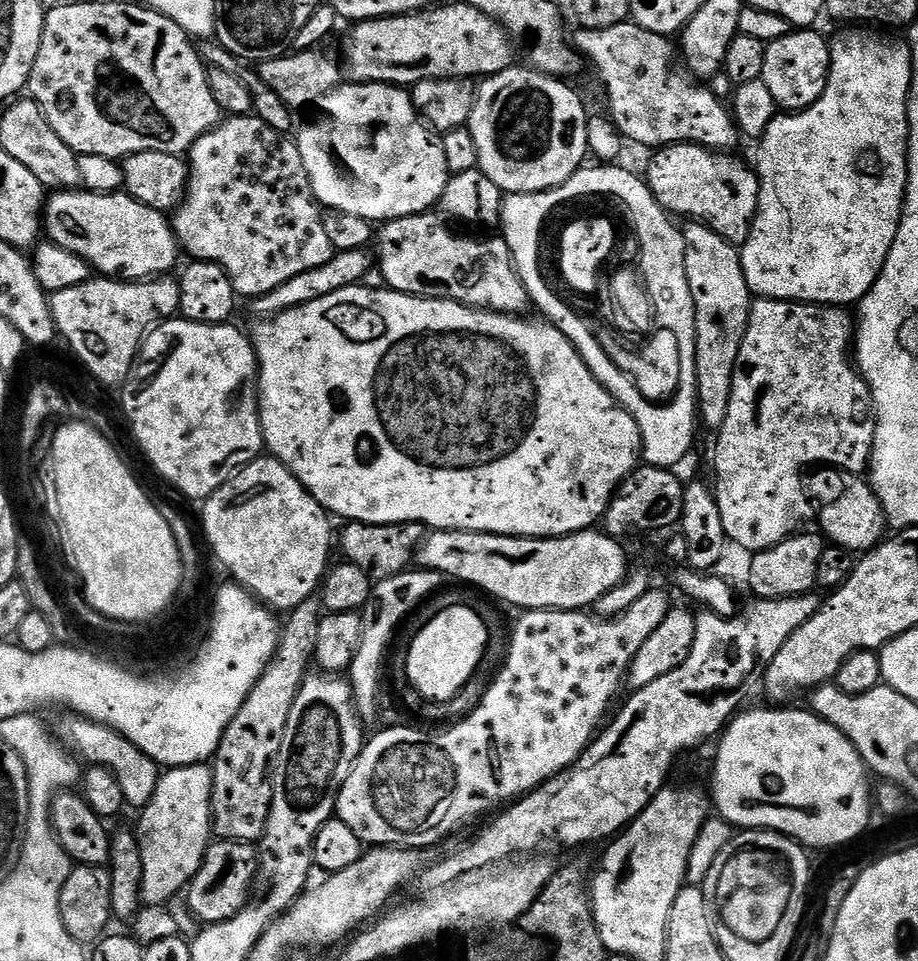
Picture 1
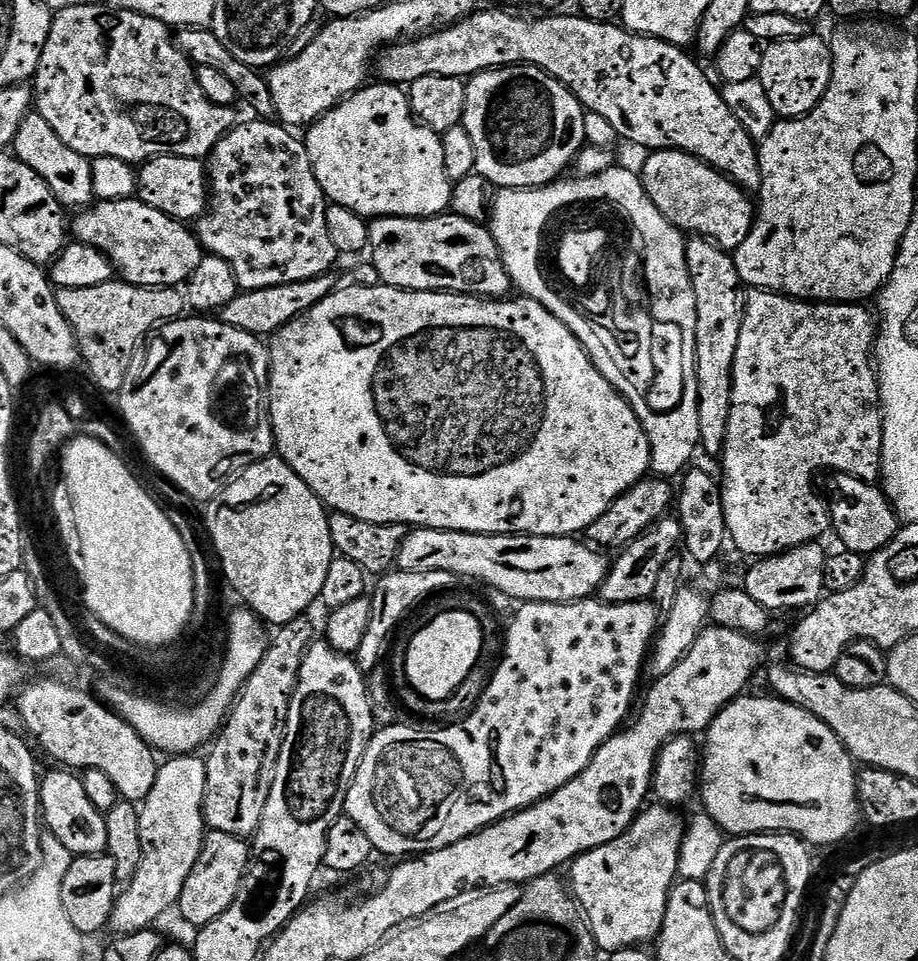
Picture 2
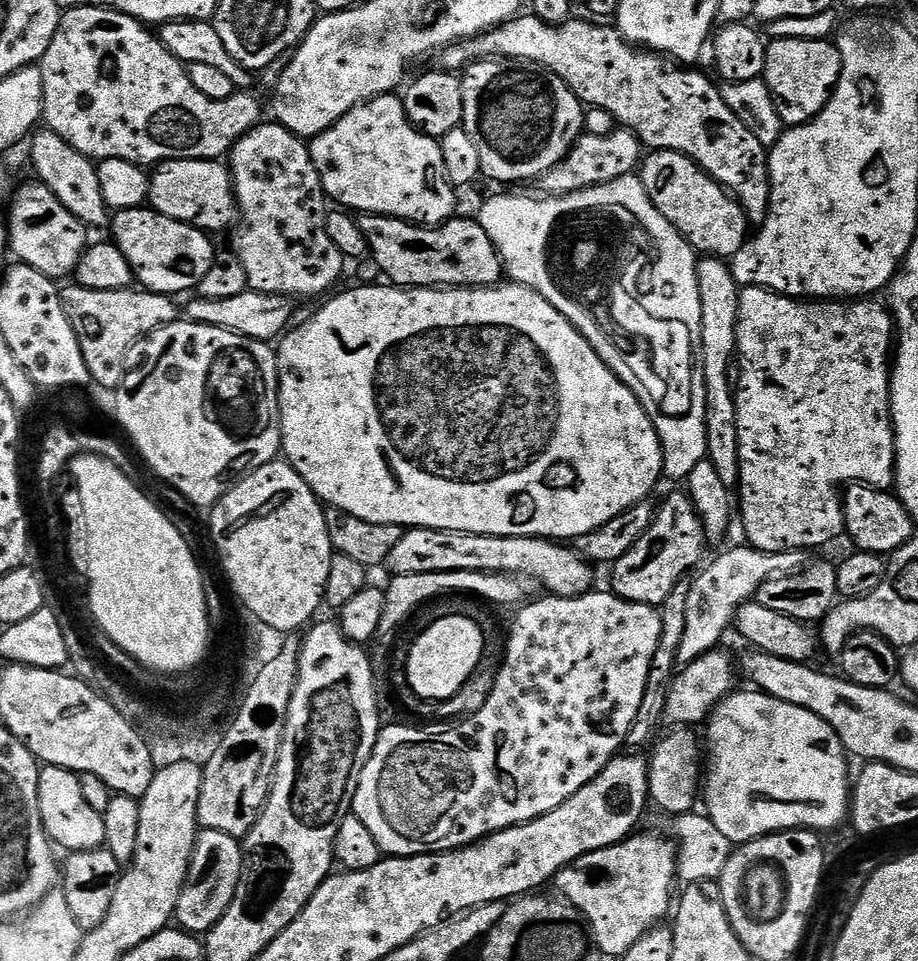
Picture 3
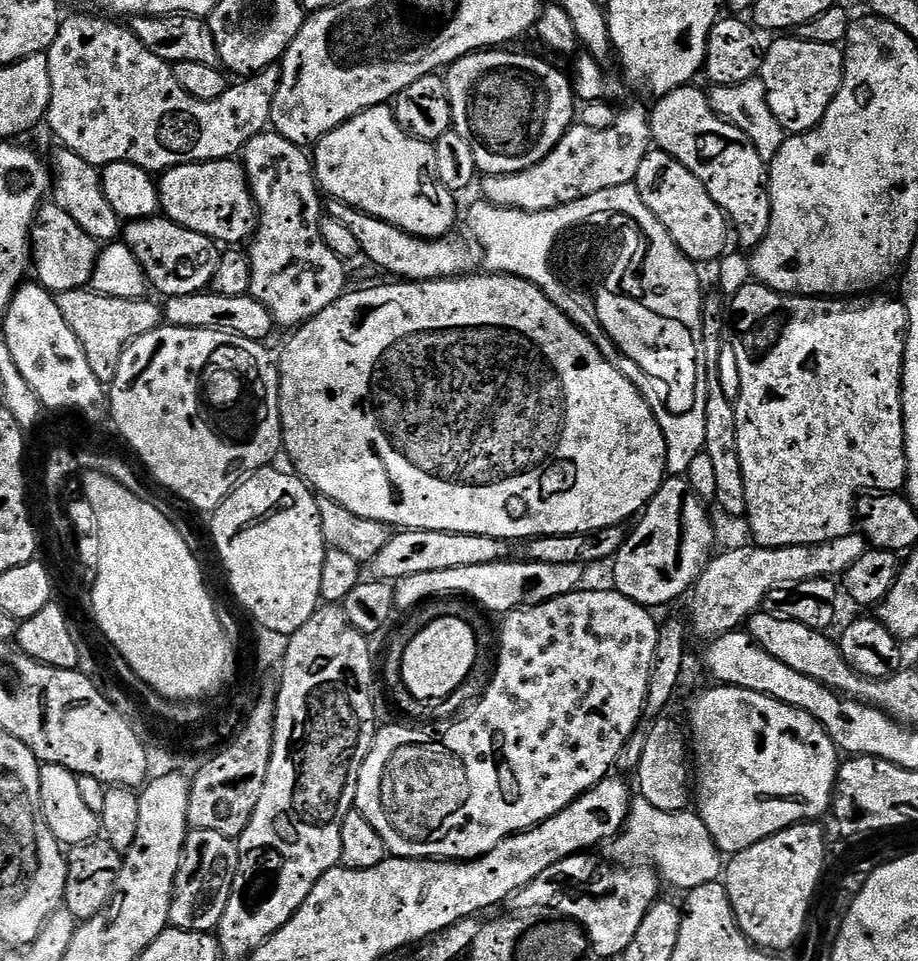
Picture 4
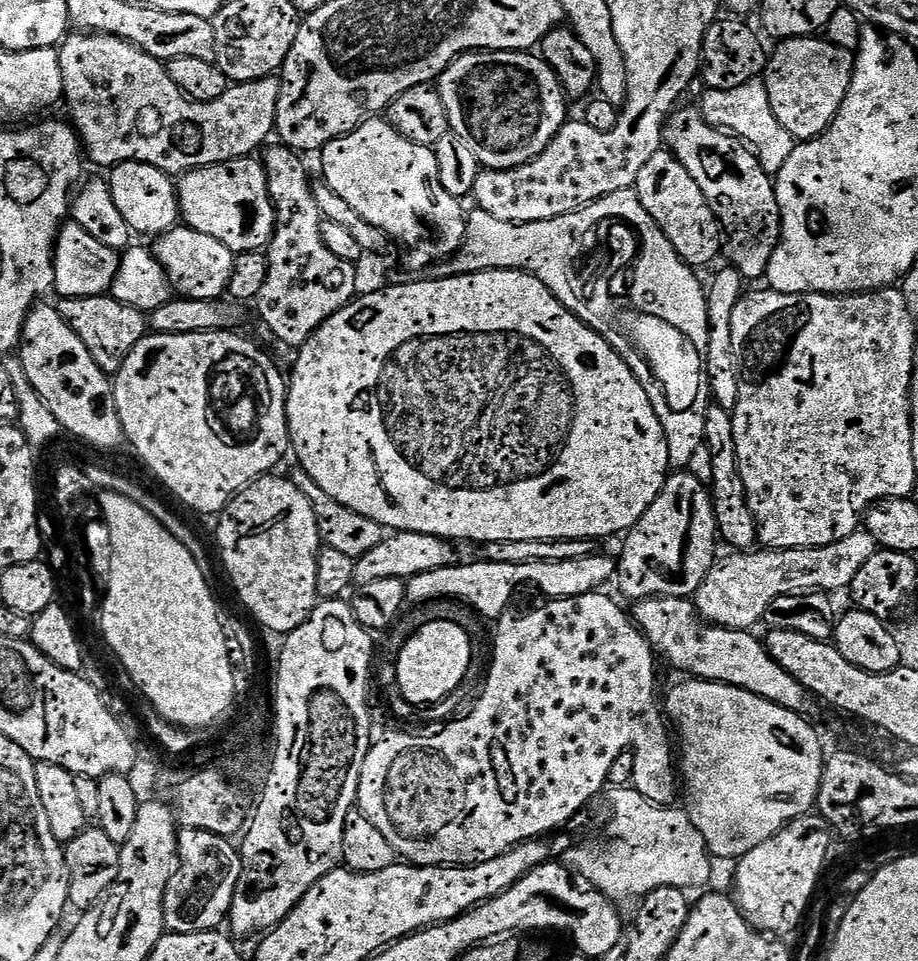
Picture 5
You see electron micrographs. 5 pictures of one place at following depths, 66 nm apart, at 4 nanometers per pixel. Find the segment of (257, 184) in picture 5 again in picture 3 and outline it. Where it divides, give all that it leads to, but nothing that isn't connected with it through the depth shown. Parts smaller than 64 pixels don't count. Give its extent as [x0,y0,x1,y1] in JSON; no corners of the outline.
[147,160,238,234]

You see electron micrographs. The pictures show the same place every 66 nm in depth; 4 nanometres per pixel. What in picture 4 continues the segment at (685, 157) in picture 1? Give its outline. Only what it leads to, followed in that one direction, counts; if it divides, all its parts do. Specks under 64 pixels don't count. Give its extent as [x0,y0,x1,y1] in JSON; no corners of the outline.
[634,151,729,266]

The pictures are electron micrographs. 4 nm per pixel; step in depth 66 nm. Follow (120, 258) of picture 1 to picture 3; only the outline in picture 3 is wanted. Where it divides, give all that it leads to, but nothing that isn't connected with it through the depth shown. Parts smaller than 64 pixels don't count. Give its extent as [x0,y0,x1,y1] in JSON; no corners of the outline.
[111,206,218,297]

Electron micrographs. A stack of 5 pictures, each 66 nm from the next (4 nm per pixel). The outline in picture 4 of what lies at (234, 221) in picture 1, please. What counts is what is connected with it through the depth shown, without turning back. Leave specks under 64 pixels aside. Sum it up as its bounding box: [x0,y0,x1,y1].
[242,130,349,330]

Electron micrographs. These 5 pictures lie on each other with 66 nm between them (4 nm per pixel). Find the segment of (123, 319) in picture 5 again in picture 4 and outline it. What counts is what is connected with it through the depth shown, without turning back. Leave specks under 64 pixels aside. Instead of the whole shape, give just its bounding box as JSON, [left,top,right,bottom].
[56,288,162,386]

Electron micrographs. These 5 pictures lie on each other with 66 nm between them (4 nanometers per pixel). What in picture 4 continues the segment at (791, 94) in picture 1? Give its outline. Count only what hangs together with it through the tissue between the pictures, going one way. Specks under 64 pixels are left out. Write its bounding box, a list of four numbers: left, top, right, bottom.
[759,38,844,134]

